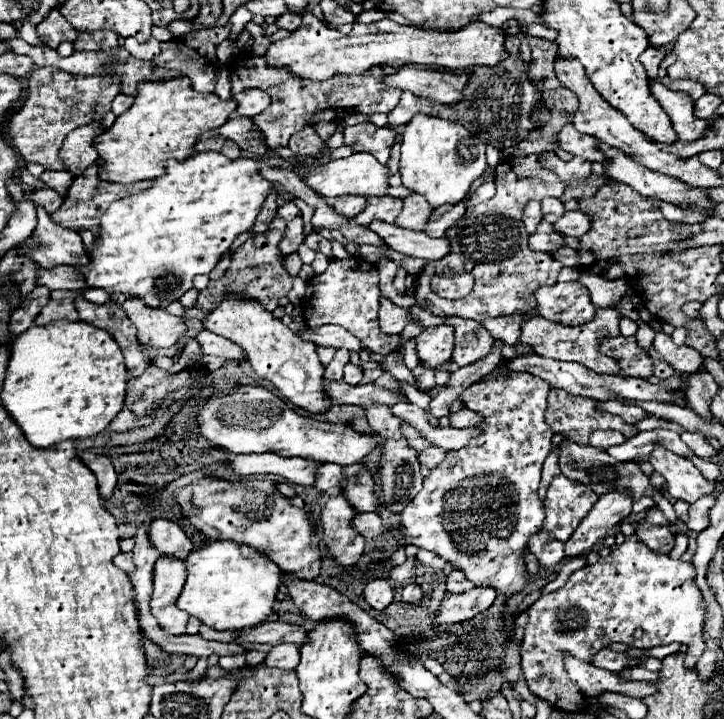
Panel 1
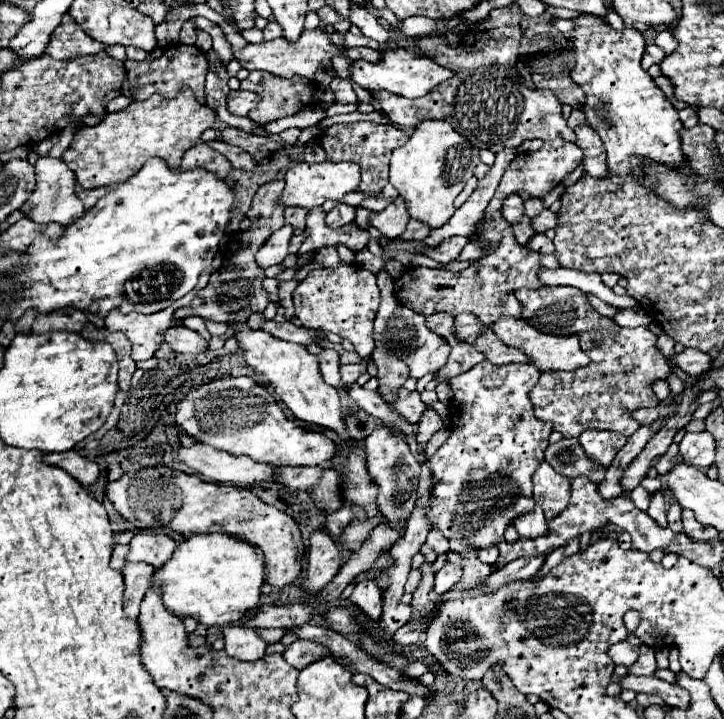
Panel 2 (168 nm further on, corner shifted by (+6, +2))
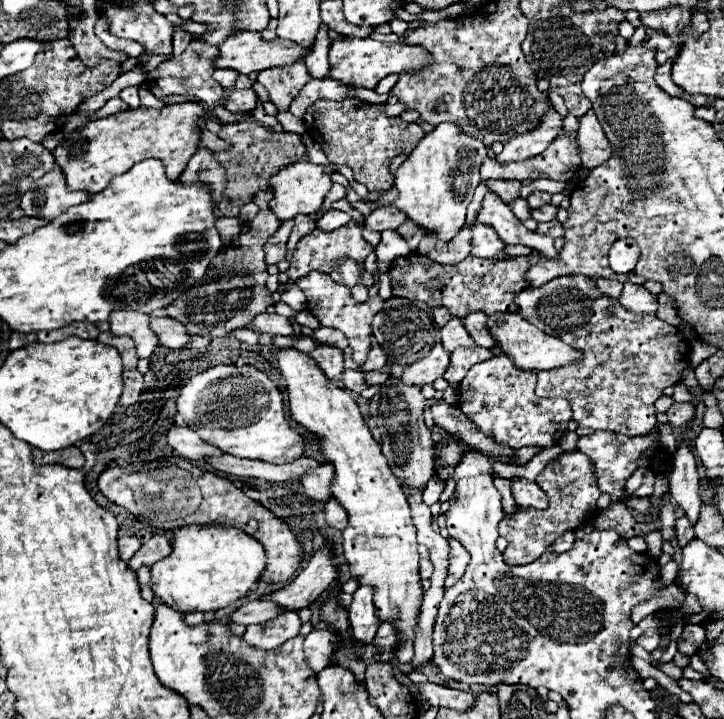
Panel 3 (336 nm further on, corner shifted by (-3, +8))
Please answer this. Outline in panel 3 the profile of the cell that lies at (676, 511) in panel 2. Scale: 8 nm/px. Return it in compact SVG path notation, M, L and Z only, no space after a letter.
M680 517L680 519L676 521L676 539L678 539L678 545L680 545L680 547L688 545L688 541L694 539L694 529L692 529L688 517Z

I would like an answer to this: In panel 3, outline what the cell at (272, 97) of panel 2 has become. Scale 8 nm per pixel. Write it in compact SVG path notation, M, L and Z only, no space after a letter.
M304 61L288 67L272 67L258 73L258 83L262 83L270 95L270 101L278 107L278 111L288 111L292 99L300 93L300 89L310 81Z

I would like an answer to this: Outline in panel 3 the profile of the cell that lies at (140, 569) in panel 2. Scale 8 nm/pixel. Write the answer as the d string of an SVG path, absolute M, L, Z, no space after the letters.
M140 567L140 569L136 571L136 575L138 575L138 583L140 583L142 597L152 603L152 601L154 601L154 593L152 593L152 589L150 589L150 567Z

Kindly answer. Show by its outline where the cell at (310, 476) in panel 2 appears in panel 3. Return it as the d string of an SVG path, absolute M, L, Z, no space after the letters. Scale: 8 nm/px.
M232 455L210 457L208 463L216 471L222 471L222 473L228 473L228 475L254 477L254 479L278 481L278 483L288 481L288 479L300 479L302 473L306 473L308 469L314 469L314 467L320 465L316 459L310 459L310 457L298 457L292 463L274 465L274 463L258 461L258 459L240 459L240 457L232 457Z

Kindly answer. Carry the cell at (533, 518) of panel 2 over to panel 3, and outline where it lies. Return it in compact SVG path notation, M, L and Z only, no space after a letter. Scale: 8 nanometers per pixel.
M514 479L512 481L512 495L514 495L514 501L524 509L528 509L528 507L546 509L548 507L548 497L534 481Z

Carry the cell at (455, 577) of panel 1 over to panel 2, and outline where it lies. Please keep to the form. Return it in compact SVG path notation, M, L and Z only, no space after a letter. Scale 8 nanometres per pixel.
M445 565L443 569L439 569L435 573L435 585L433 591L437 595L447 593L451 587L455 587L455 583L459 583L459 575L461 575L461 567L459 565Z

